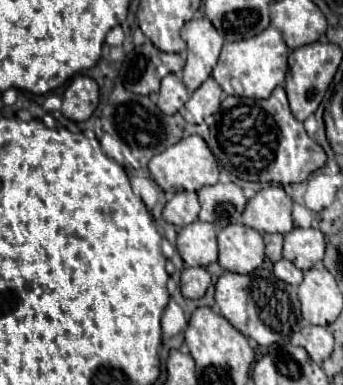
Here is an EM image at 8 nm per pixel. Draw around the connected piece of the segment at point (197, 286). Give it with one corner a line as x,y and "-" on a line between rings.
185,267
181,273
181,293
187,299
201,299
211,283
211,275
203,267

